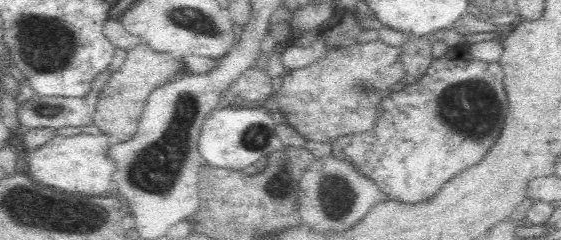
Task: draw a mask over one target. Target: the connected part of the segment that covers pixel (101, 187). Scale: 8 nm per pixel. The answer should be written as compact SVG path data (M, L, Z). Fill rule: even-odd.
M77 134L77 136L55 135L49 142L39 148L30 150L26 156L26 172L31 180L41 184L49 184L53 188L61 188L65 192L83 192L93 196L105 196L113 186L111 176L115 174L115 162L107 156L109 152L109 136L91 136L91 134Z

